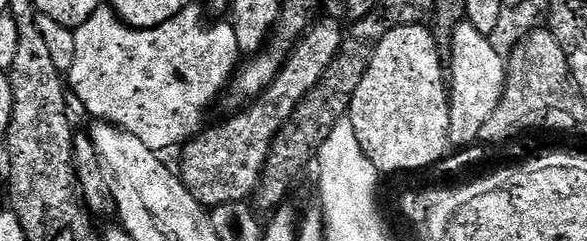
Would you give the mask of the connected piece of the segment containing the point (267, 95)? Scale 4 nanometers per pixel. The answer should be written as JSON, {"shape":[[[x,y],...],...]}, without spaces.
{"shape":[[[315,21],[312,28],[303,34],[301,42],[286,59],[276,80],[272,80],[272,84],[259,98],[255,98],[241,112],[235,113],[238,114],[235,118],[204,131],[199,138],[191,137],[181,147],[182,183],[188,192],[192,192],[192,196],[196,196],[201,206],[213,208],[222,204],[245,202],[257,191],[262,173],[266,170],[268,154],[280,128],[284,128],[304,96],[316,88],[320,76],[324,76],[328,64],[332,64],[340,52],[343,27],[338,27],[341,25],[337,21],[325,21]]]}

